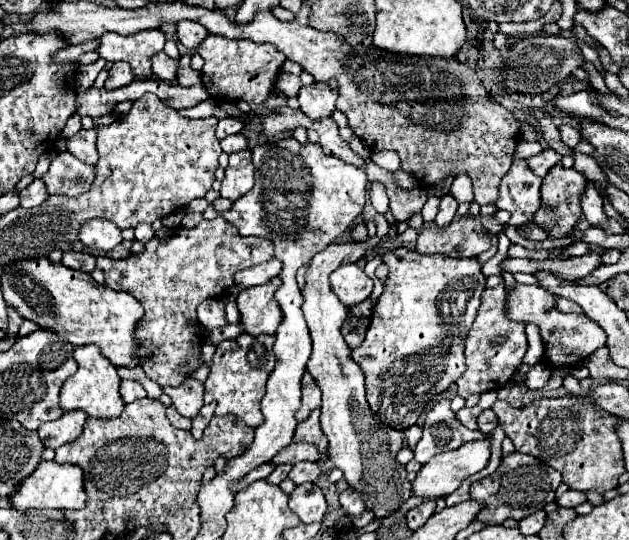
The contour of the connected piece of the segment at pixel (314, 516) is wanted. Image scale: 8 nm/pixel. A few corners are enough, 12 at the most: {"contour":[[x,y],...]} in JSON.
{"contour":[[318,484],[296,486],[290,510],[304,522],[322,522],[328,512]]}

